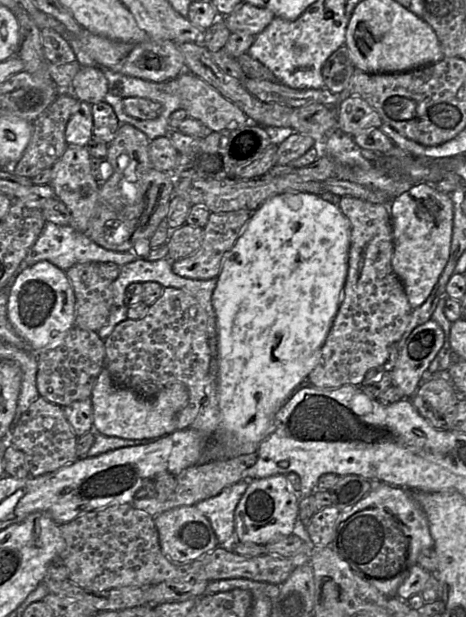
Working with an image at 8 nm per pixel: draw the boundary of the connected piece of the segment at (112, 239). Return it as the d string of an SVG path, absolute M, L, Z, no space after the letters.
M126 123L119 125L115 138L111 141L111 143L108 144L106 162L101 164L100 174L102 176L103 182L99 182L100 187L98 191L97 202L93 211L93 215L89 221L88 228L85 232L87 237L89 237L97 245L107 250L118 251L118 252L126 252L131 250L134 252L136 259L145 259L147 253L149 252L149 250L151 250L148 247L148 240L154 234L159 224L164 222L164 219L168 211L168 205L170 199L173 196L173 188L175 182L175 179L173 178L171 173L158 171L153 167L149 159L149 153L148 153L149 142L150 140L147 138L147 136L143 132L135 128L134 126Z

